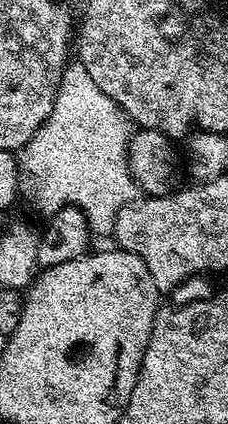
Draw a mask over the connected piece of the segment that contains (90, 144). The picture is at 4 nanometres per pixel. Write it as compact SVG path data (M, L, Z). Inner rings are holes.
M78 62L71 63L64 67L55 103L45 116L47 121L32 131L31 140L21 149L21 168L26 175L28 172L39 180L35 192L44 213L68 206L79 208L87 213L92 233L111 234L115 231L117 214L137 196L127 161L133 125L123 109L101 91L99 81L89 78L89 70Z

